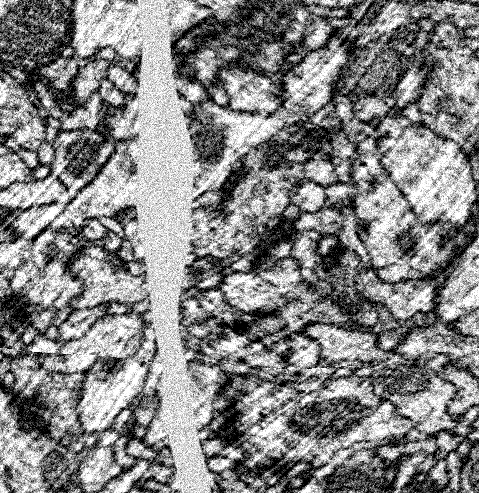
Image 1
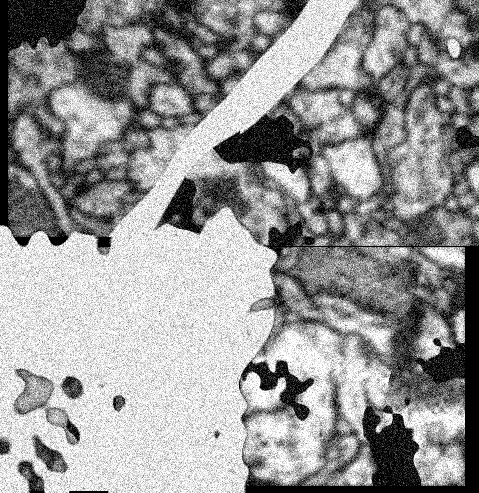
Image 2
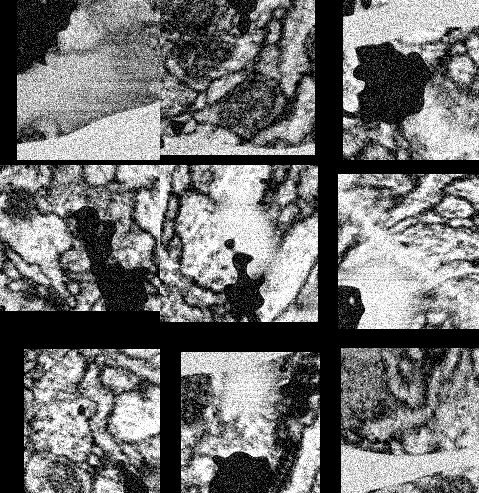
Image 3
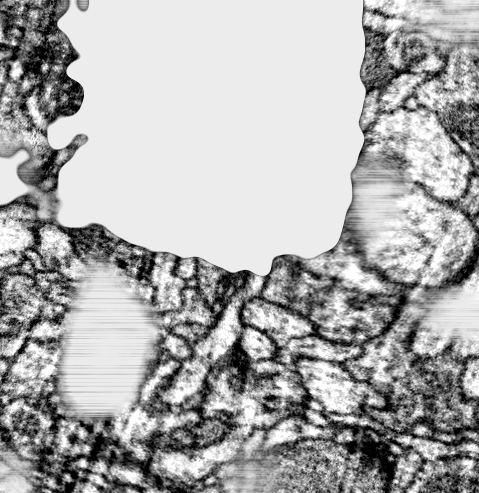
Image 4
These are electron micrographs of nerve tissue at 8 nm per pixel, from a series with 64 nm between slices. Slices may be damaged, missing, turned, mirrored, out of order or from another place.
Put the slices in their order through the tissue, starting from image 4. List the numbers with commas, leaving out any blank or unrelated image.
4, 3, 2, 1

